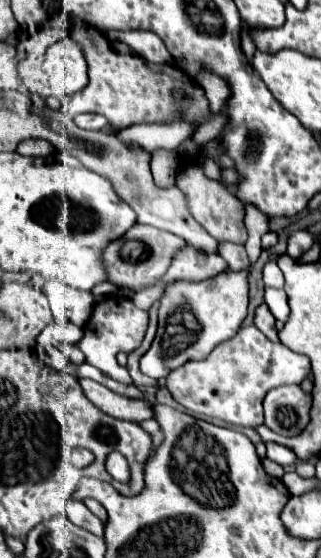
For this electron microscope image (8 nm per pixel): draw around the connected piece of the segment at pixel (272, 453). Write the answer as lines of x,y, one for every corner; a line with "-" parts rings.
267,443
267,457
269,457
271,461
283,465
283,467
295,463
295,457
291,455
291,451
287,451
287,447
275,445
275,443

